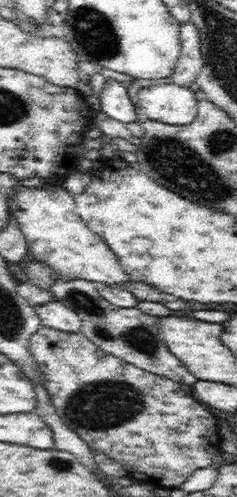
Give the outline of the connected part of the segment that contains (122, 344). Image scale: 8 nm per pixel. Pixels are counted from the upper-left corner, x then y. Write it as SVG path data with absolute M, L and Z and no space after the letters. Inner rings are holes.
M57 278L50 287L55 299L70 307L82 319L80 331L105 353L115 355L145 371L163 375L193 386L198 380L165 345L159 329L159 316L146 314L138 307L117 307L99 295L94 281Z

